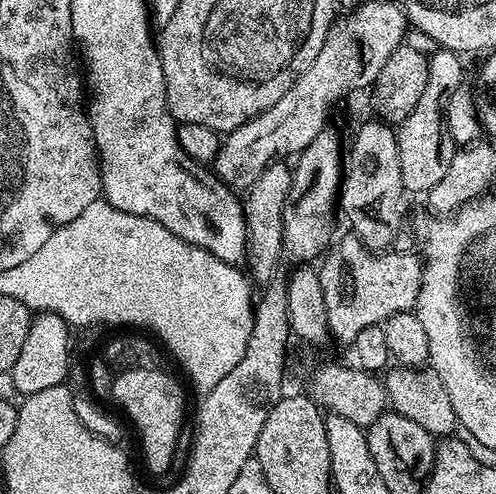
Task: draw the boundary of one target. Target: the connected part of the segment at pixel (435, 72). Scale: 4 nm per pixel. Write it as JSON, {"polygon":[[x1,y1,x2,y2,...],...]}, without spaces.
{"polygon":[[436,49,433,52,431,52,428,60,430,77,426,81,426,93,422,93,422,101,418,101,418,105,414,105,414,113,410,113,410,117,406,117,406,121,399,124,396,131,398,165,402,165,402,181,404,182,405,192,408,193,412,193,412,191,426,193,430,189,434,189,434,185,438,185,438,181,442,181,442,176,446,174,446,169,448,168,448,159,446,154,444,155,444,146,449,146,450,140,448,128,444,122,444,105,448,96,457,87,461,86,462,79,460,79,460,74,463,73,464,67,460,64,461,56,455,51]]}

